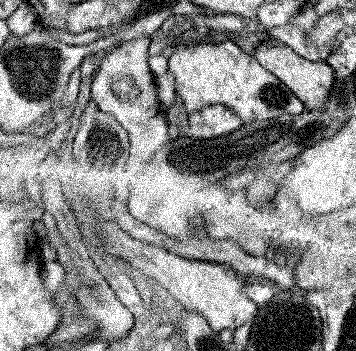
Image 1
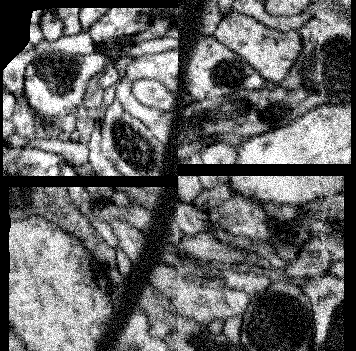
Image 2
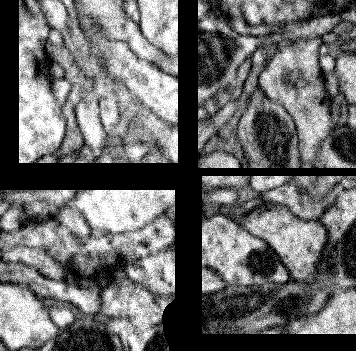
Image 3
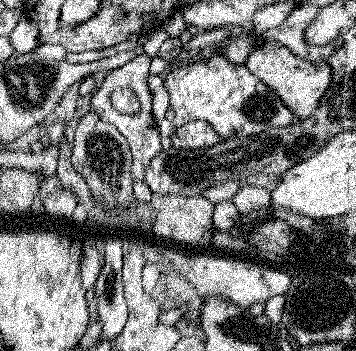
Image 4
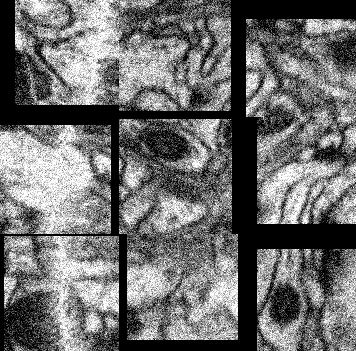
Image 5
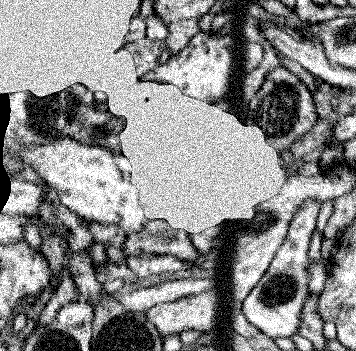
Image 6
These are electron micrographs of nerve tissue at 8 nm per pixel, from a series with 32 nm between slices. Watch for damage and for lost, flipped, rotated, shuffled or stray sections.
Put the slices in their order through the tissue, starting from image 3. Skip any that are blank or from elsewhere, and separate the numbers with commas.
3, 1, 4, 2, 5, 6

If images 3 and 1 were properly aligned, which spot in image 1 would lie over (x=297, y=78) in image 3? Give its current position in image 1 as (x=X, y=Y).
(x=128, y=87)

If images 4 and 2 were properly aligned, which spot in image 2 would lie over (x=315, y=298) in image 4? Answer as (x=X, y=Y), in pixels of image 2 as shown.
(x=272, y=321)

